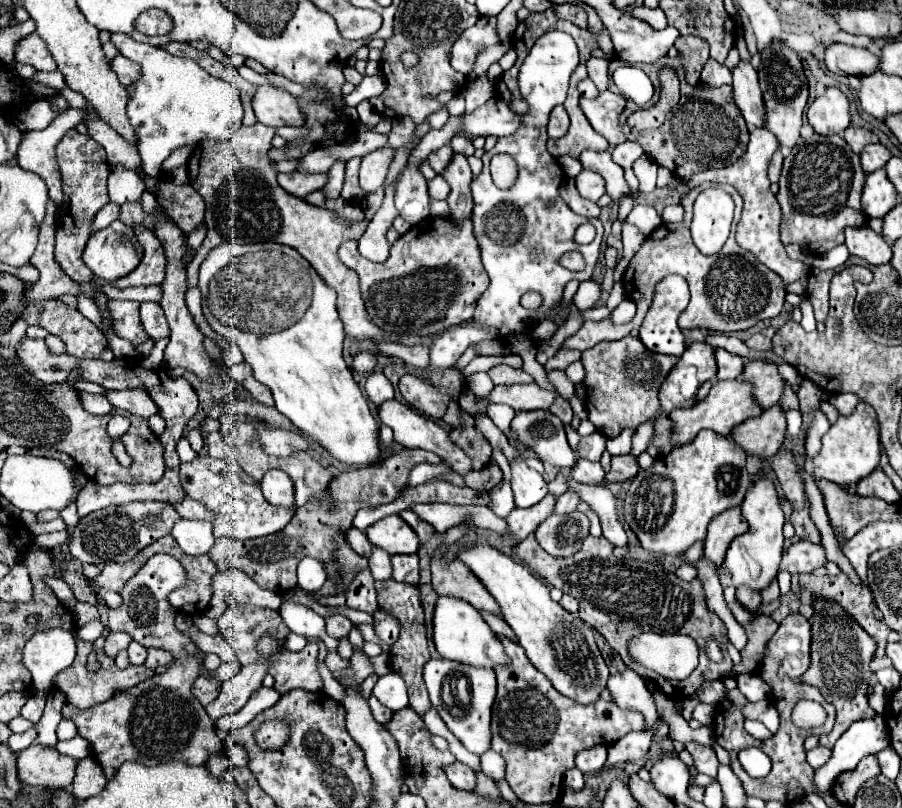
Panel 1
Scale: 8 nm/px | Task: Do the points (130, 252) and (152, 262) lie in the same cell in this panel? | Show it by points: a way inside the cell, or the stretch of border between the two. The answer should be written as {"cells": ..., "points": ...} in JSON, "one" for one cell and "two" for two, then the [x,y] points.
{"cells":"two","points":[[111,283],[133,272],[142,261],[143,248],[138,242],[135,229]]}

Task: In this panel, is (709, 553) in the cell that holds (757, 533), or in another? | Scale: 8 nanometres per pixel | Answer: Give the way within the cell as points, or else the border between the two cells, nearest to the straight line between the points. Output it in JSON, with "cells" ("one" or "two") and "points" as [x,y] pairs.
{"cells":"two","points":[[716,570],[724,564],[725,553],[732,540],[748,532],[749,526],[741,515],[741,506]]}

